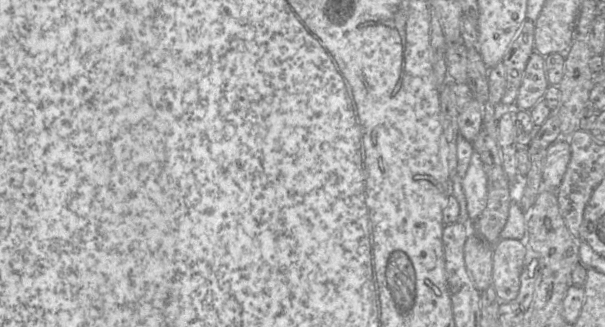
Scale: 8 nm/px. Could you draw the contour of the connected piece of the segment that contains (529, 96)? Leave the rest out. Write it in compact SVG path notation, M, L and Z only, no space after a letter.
M534 51L525 69L522 84L515 101L515 110L530 111L541 99L544 99L548 87L545 57Z

